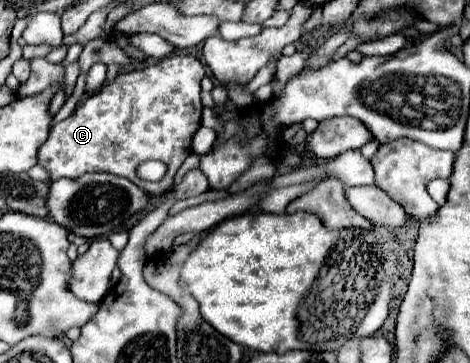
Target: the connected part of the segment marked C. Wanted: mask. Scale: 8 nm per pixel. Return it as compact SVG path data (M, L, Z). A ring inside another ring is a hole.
M170 55L144 69L120 73L112 85L106 85L100 91L92 93L86 101L82 101L74 109L74 113L68 119L52 127L46 143L38 149L38 165L48 169L52 181L62 177L76 179L90 171L106 171L130 179L140 189L152 195L160 195L168 191L174 183L176 171L180 169L184 159L192 153L190 143L200 127L200 115L202 115L200 81L204 75L206 75L204 65L196 57L188 57L188 55ZM148 159L158 159L168 167L166 175L158 183L142 181L136 177L136 167Z

